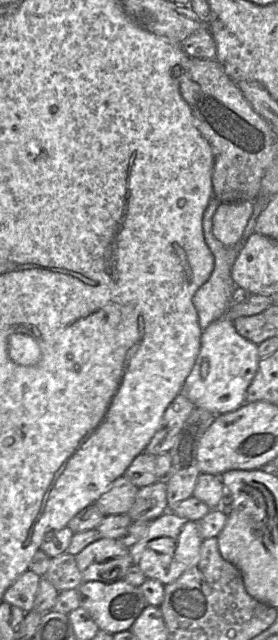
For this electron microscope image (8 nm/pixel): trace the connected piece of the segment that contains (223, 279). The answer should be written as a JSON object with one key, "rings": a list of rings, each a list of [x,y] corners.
{"rings":[[[212,196],[202,216],[203,237],[214,256],[214,269],[209,279],[195,292],[195,295],[193,296],[193,303],[197,311],[199,326],[202,330],[205,330],[211,323],[225,315],[233,304],[233,292],[235,288],[238,287],[232,279],[231,270],[239,254],[241,245],[225,247],[213,233],[213,216],[221,203],[222,202]]]}

